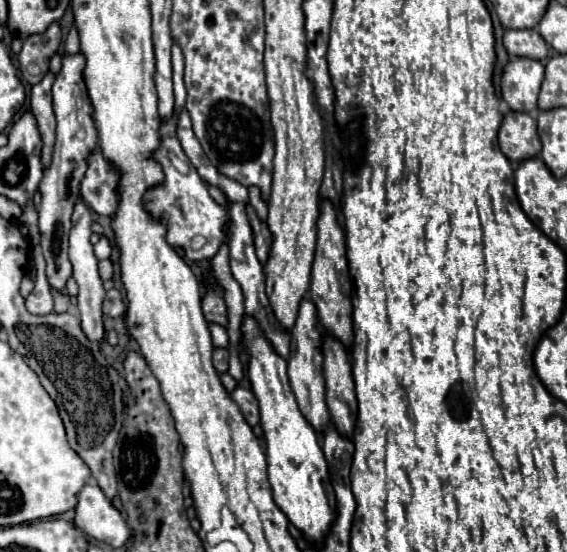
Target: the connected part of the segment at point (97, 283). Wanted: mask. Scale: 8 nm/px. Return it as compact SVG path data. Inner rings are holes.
M81 195L77 197L77 203L73 207L73 215L71 215L71 235L69 235L69 257L73 263L73 277L79 285L79 313L81 313L81 329L87 335L89 341L101 345L105 339L105 327L103 327L103 299L105 299L105 289L103 289L103 281L97 273L97 257L93 255L93 245L89 243L91 237L91 223L93 223L93 215L91 209L85 205L85 201L81 199Z

